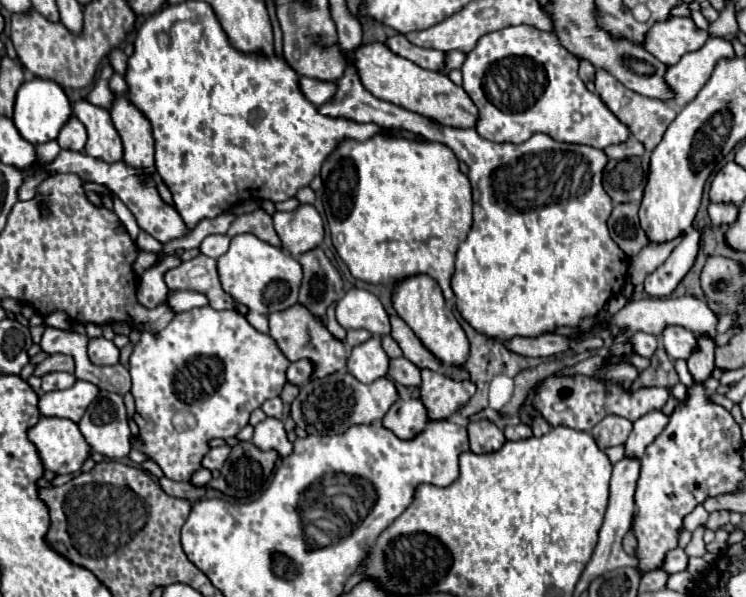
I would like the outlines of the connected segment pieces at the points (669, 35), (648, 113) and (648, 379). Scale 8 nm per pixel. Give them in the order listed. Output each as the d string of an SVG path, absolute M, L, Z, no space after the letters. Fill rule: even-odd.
M671 17L663 23L655 23L647 31L641 47L655 55L665 65L675 65L683 53L697 51L709 39L707 31L693 25L691 17Z
M597 69L597 75L595 75L595 89L597 89L597 95L601 97L601 101L607 105L607 109L621 121L627 125L629 133L633 139L637 139L639 143L643 143L643 147L647 147L647 153L651 153L655 149L655 145L663 139L663 133L667 131L669 123L675 119L675 109L661 101L661 99L649 99L649 97L643 97L635 91L629 91L627 87L623 87L613 75L609 75L607 71L603 69Z
M659 347L655 351L655 355L651 357L651 365L637 377L637 381L631 385L631 389L633 391L637 391L639 387L671 389L675 383L679 383L679 377L677 377L677 371L673 367L673 361L667 357L663 347Z

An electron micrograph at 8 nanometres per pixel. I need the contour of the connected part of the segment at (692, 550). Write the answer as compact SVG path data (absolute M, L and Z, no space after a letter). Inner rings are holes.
M697 527L695 531L693 531L693 539L689 541L689 545L685 547L685 551L687 551L687 555L689 557L703 557L703 553L705 553L705 543L703 543L703 527Z

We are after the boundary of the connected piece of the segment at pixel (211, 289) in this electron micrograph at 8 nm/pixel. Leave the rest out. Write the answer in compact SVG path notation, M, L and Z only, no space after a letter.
M199 253L195 259L181 263L169 271L171 291L199 291L207 295L213 309L233 309L233 299L223 291L215 259Z

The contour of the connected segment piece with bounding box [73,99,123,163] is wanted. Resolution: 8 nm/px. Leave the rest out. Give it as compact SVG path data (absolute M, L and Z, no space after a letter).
M85 99L77 101L73 107L73 113L87 129L87 145L85 153L89 157L101 159L105 163L115 163L123 159L123 145L117 129L113 127L111 115L107 109L95 107L87 103Z

